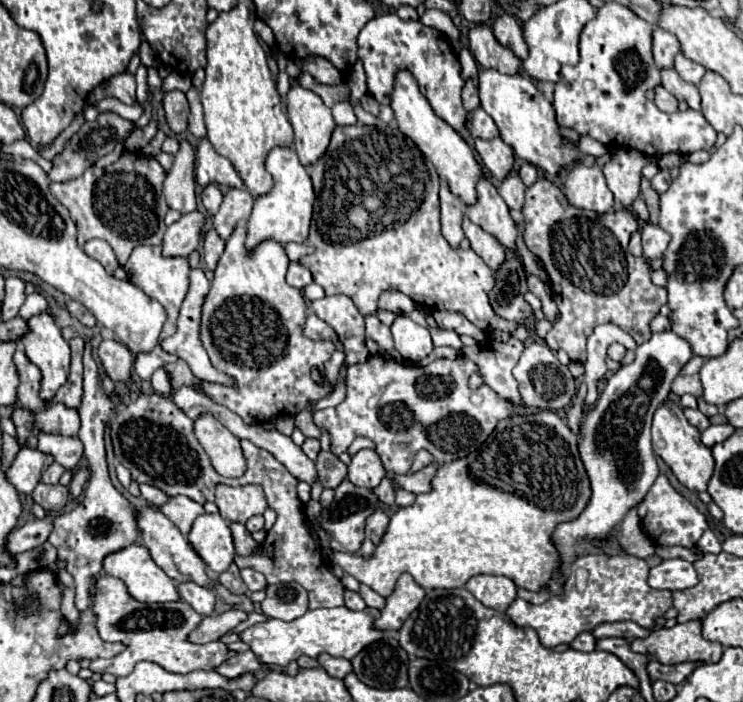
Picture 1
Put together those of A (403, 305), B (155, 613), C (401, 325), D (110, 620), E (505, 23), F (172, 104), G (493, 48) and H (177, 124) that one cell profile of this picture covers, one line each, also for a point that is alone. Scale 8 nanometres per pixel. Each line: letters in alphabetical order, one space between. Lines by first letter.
A
B D
C
E
F H
G

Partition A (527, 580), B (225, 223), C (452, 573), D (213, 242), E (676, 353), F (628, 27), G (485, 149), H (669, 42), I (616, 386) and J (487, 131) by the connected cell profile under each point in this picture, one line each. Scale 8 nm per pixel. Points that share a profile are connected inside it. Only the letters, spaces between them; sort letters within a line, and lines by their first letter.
A C
B
D
E I
F
G
H
J

